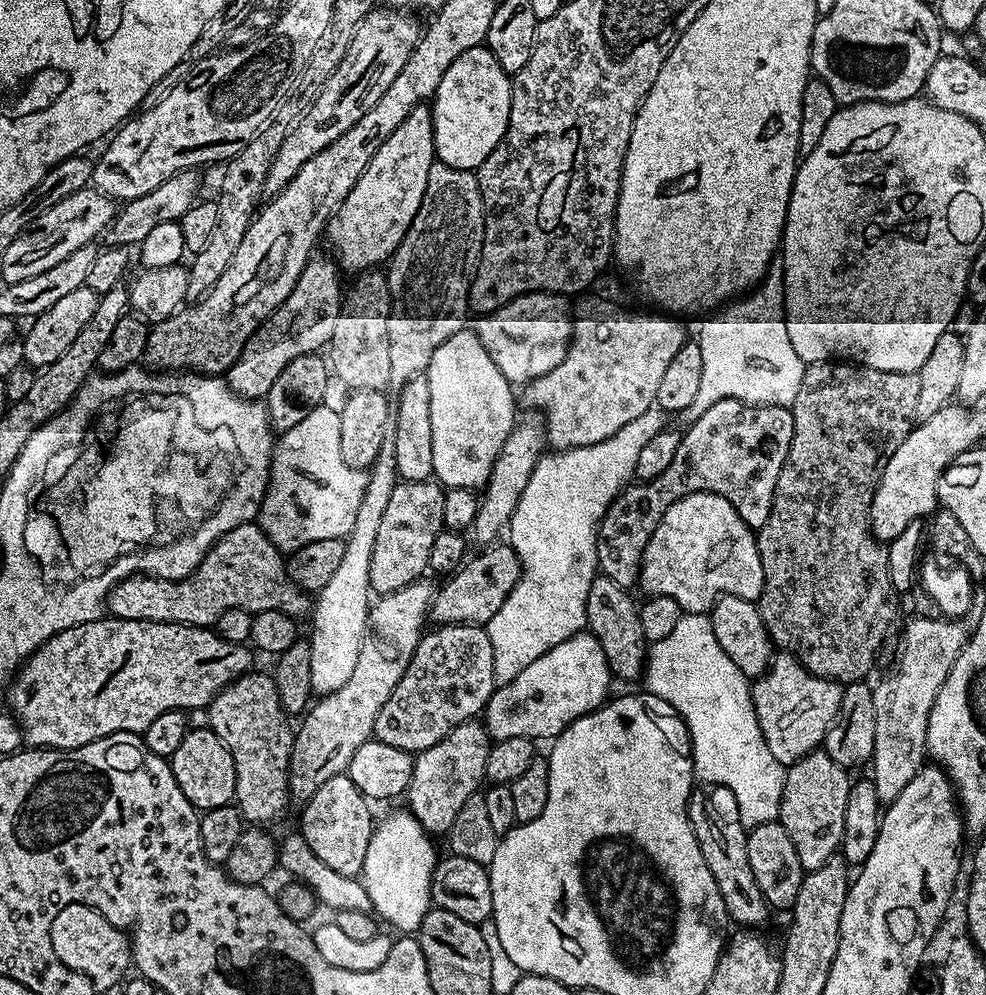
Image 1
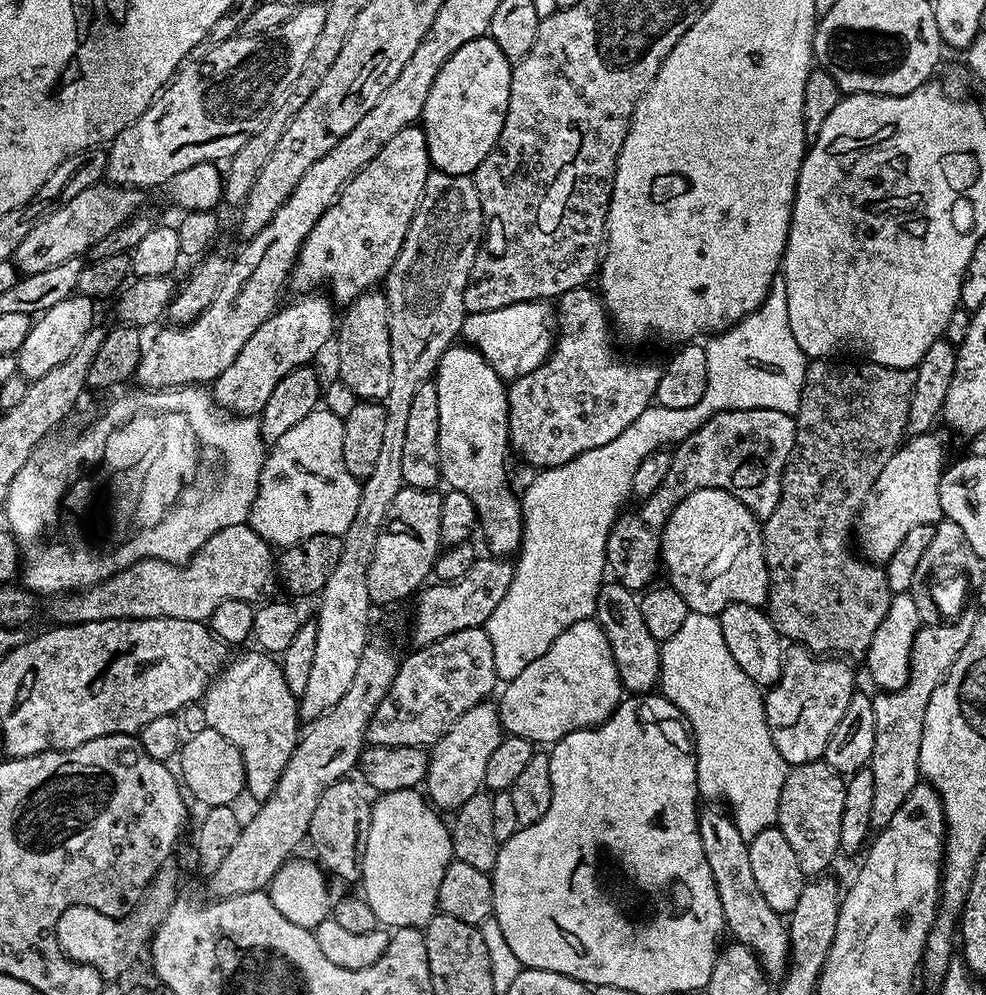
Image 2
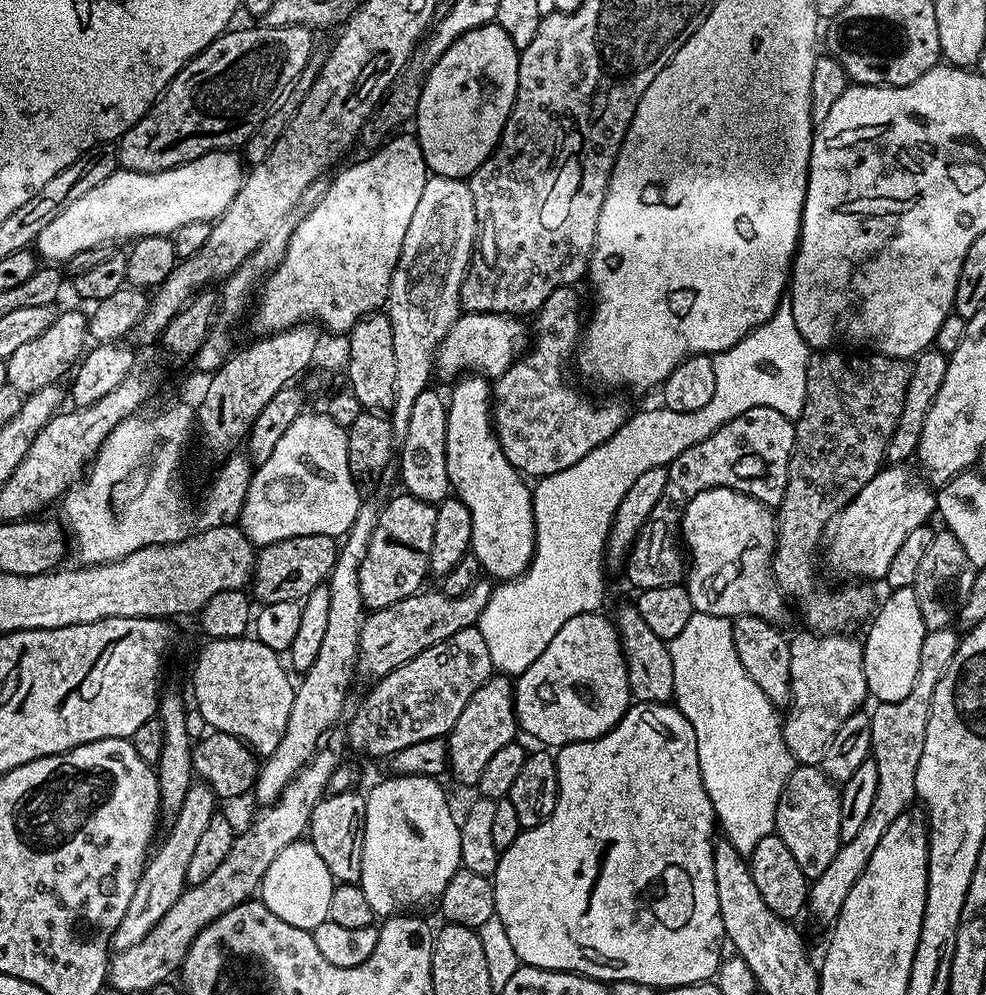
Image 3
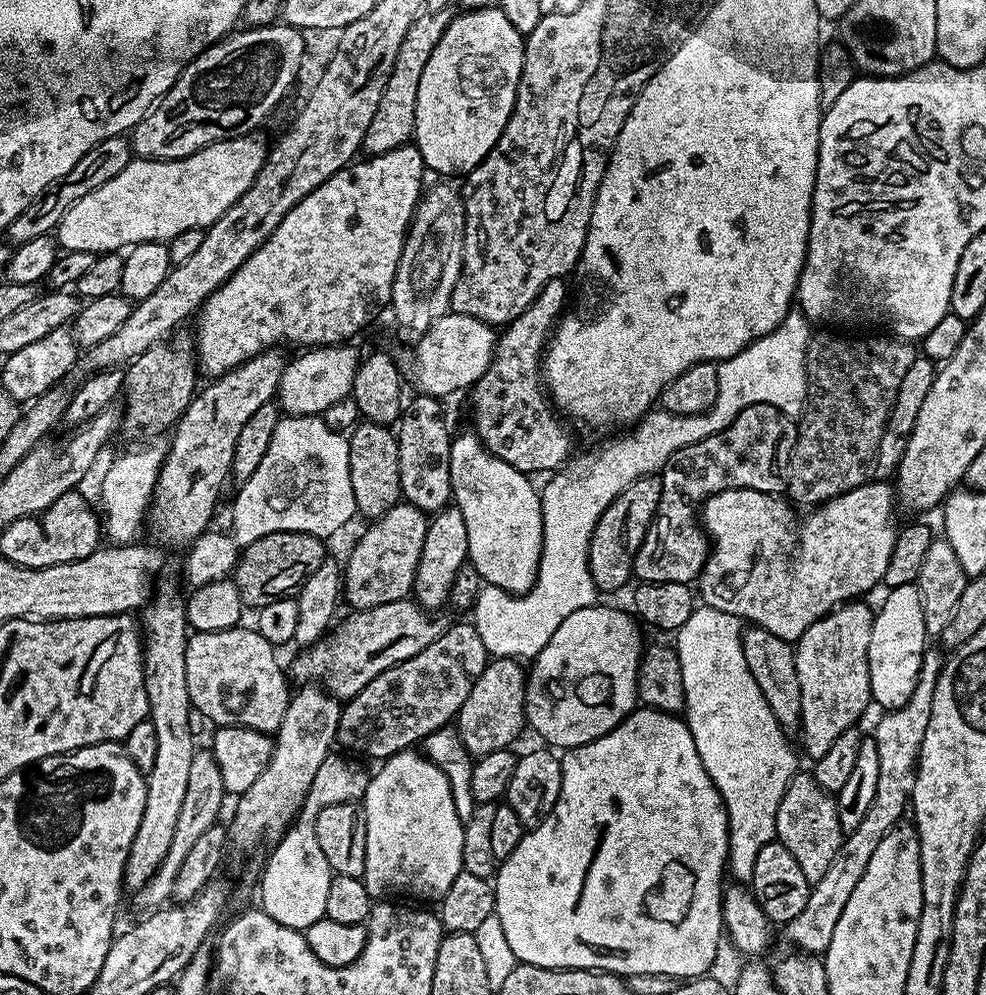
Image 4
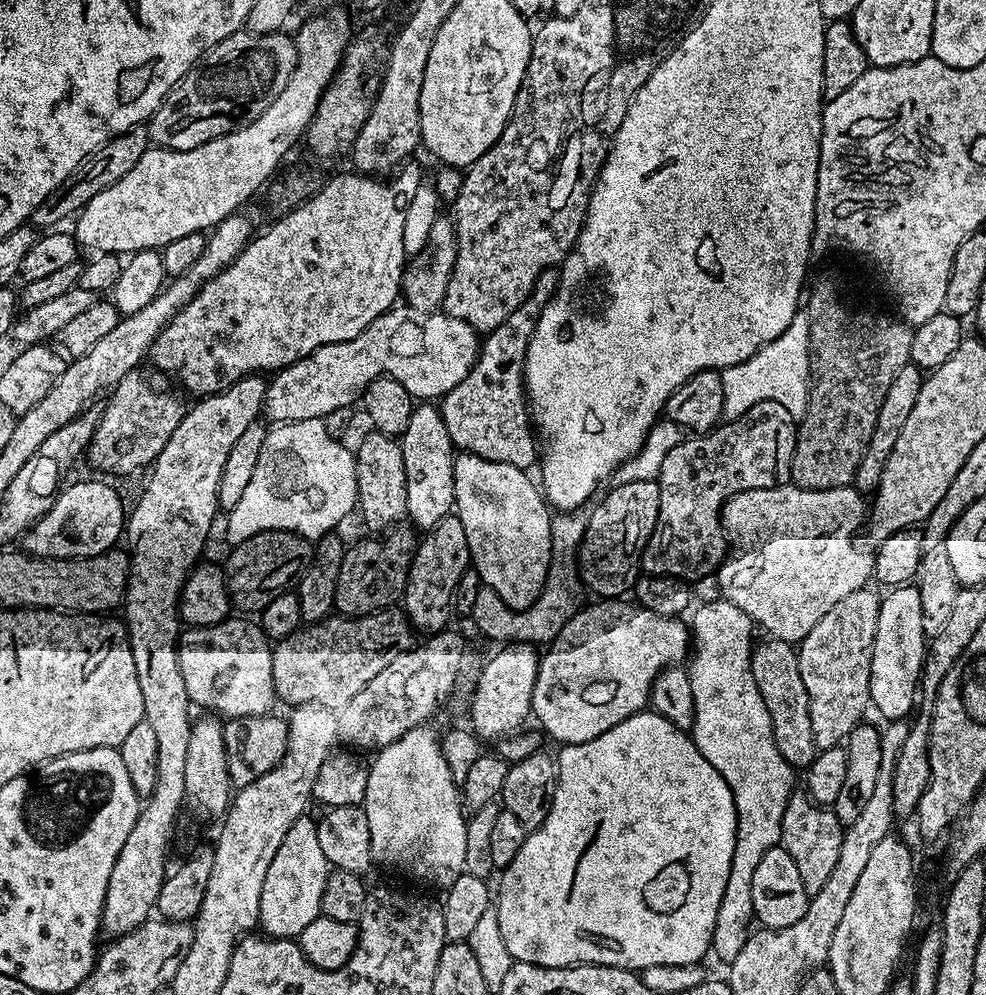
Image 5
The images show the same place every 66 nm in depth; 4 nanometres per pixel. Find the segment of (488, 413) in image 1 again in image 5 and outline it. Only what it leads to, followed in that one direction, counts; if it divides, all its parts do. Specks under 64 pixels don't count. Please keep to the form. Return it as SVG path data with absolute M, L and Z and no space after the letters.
M460 454L454 459L454 512L466 529L466 542L472 555L471 567L480 575L481 585L494 590L494 594L498 594L498 598L502 598L502 602L515 612L524 611L540 597L554 559L553 513L537 481L533 477L532 481L528 475L523 468L515 468L502 462L490 462L477 456Z

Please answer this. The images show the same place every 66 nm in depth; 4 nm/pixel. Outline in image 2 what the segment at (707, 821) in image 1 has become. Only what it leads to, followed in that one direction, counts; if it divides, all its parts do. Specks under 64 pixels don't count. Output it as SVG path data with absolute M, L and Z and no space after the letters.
M708 802L699 809L702 850L706 850L706 862L710 862L710 874L714 874L714 886L718 890L718 902L722 902L725 929L732 932L731 939L745 944L764 968L769 978L783 977L788 970L788 926L785 917L770 910L770 905L758 890L754 870L750 867L748 841L738 834L736 823L720 802Z

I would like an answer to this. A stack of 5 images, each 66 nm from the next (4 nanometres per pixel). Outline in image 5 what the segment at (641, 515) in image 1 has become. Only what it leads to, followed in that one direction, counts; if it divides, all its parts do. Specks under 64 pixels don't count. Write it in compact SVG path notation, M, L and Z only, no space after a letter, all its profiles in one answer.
M767 400L750 406L738 419L721 423L707 434L681 439L680 444L666 454L657 479L659 518L643 550L641 571L650 576L678 577L685 582L708 575L711 577L723 564L730 547L720 521L725 502L734 493L773 488L791 477L797 427L797 421L793 420L786 406L778 406L778 402Z

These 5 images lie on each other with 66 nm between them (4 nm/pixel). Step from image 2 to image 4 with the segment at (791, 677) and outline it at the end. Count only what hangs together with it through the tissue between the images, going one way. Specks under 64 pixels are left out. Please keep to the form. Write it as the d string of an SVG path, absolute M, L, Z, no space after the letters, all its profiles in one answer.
M849 602L833 608L827 616L814 622L814 626L810 626L810 630L806 630L806 634L802 634L802 638L794 644L798 686L802 686L802 718L798 736L804 739L804 748L813 761L822 758L822 754L834 746L838 734L847 728L857 727L861 723L860 715L867 710L868 704L873 703L867 650L870 649L874 612L860 603L864 602Z

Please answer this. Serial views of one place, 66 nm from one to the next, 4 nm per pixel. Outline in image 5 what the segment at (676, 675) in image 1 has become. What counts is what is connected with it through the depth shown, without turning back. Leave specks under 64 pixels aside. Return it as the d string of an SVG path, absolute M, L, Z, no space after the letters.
M723 598L708 600L690 619L690 663L687 665L690 686L694 689L694 722L690 729L692 741L698 750L726 778L730 790L734 794L736 807L736 841L734 842L734 862L730 862L730 878L726 878L726 890L722 894L722 902L718 906L718 918L714 918L714 934L712 935L711 955L723 962L731 962L738 958L742 946L748 941L750 929L754 924L750 885L754 883L754 869L762 862L762 854L766 850L780 844L782 834L782 814L786 810L788 800L794 795L792 776L794 769L788 765L786 758L778 754L778 746L774 746L774 734L770 726L770 714L766 714L766 702L762 702L762 694L758 694L758 686L752 673L752 631L754 625L746 614L746 610L738 610L734 602Z

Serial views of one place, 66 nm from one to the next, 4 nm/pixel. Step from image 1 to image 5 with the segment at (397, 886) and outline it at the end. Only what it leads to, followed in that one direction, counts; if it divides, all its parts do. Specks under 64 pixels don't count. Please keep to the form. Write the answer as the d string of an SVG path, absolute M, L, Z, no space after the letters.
M432 726L415 728L406 734L402 734L402 738L398 738L398 742L394 742L390 746L379 749L375 753L376 761L371 761L368 774L369 781L366 784L365 798L362 803L364 813L366 814L366 822L370 822L370 846L372 847L372 859L377 865L385 864L388 868L397 868L400 872L409 872L412 876L417 876L420 880L429 880L432 884L437 884L440 890L447 890L454 883L457 876L464 871L464 863L466 862L466 816L462 811L462 801L460 798L460 789L452 781L450 774L450 766L446 766L446 758L440 749L441 733L435 732Z

